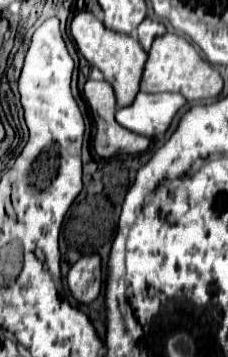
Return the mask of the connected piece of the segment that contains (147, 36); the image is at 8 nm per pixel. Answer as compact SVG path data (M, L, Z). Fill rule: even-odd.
M147 17L147 19L143 19L143 23L139 25L137 33L139 33L139 43L141 43L141 47L147 51L147 49L151 47L153 39L155 39L155 37L165 35L165 33L167 33L167 29L165 29L165 25L163 25L163 23L153 21L153 19L149 19L149 17Z

